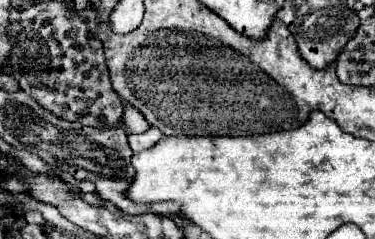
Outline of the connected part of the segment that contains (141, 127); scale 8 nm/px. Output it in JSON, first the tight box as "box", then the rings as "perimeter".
{"box":[123,106,149,134],"perimeter":[[[125,106],[125,116],[123,116],[123,118],[125,118],[127,130],[133,132],[133,134],[139,134],[139,132],[149,130],[149,124],[147,124],[147,120],[143,118],[143,114],[141,114],[139,110],[131,108],[131,106]]]}

